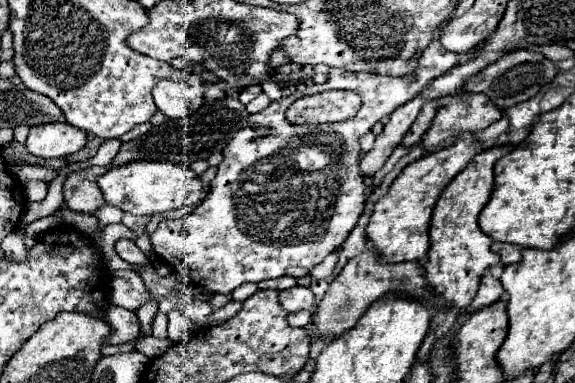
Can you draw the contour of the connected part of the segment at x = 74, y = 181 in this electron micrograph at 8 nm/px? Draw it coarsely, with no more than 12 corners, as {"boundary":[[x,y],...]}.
{"boundary":[[108,166],[70,172],[64,200],[70,210],[96,214],[106,200],[96,184]]}

